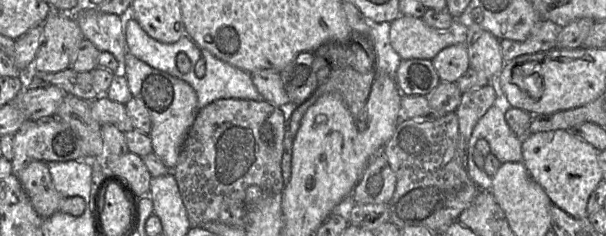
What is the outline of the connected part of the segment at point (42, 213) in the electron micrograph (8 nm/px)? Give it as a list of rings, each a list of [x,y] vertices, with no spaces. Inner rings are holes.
[[[33,161],[19,174],[33,208],[41,218],[48,218],[57,212],[80,216],[85,210],[85,201],[79,196],[63,197],[55,189],[48,163]]]

